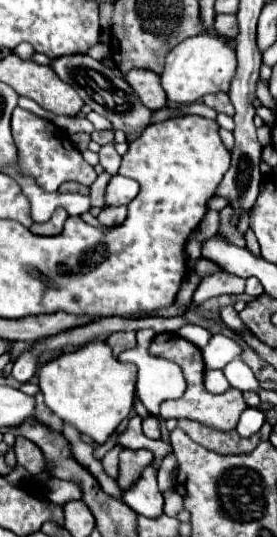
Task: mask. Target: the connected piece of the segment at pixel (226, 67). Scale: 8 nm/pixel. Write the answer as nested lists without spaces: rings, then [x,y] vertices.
[[[197,35],[185,39],[167,53],[165,69],[159,75],[159,81],[163,91],[167,93],[169,105],[191,105],[207,93],[229,91],[235,69],[237,69],[237,59],[235,59],[235,51],[229,47],[227,37]]]

